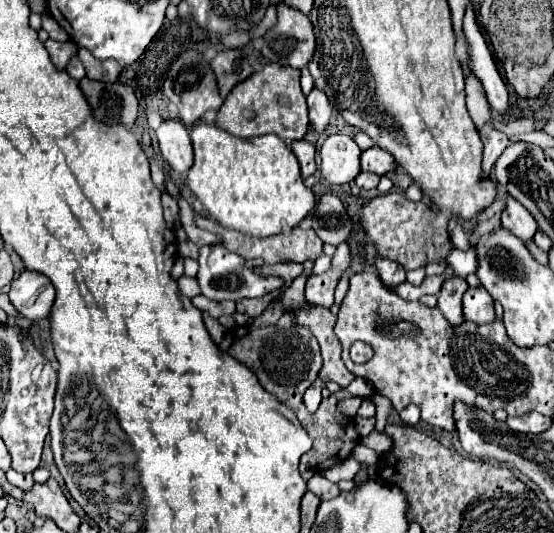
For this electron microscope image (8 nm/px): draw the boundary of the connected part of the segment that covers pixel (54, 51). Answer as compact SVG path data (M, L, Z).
M47 40L45 42L45 48L53 60L53 64L59 68L59 70L65 70L67 62L71 60L71 56L75 56L75 50L77 50L77 44L73 42L55 42L55 40Z

